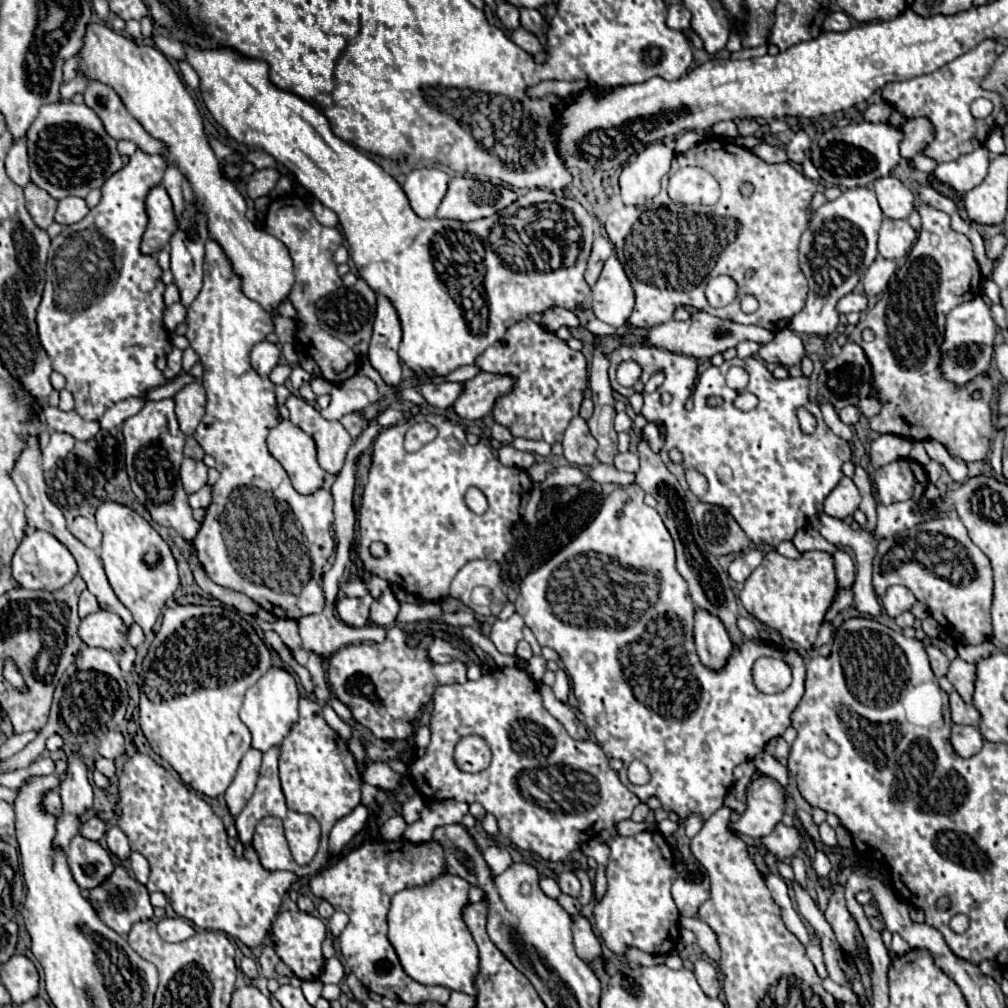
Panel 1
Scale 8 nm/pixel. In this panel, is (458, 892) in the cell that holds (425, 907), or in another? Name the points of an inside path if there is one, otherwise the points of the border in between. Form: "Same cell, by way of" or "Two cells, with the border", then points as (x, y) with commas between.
Same cell, by way of (441, 904)

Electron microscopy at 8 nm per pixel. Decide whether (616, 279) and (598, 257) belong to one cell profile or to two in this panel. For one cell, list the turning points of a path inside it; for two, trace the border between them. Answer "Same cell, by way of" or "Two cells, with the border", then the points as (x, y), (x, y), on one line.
Two cells, with the border (591, 287), (598, 281), (600, 272), (604, 267), (604, 262), (615, 253)

